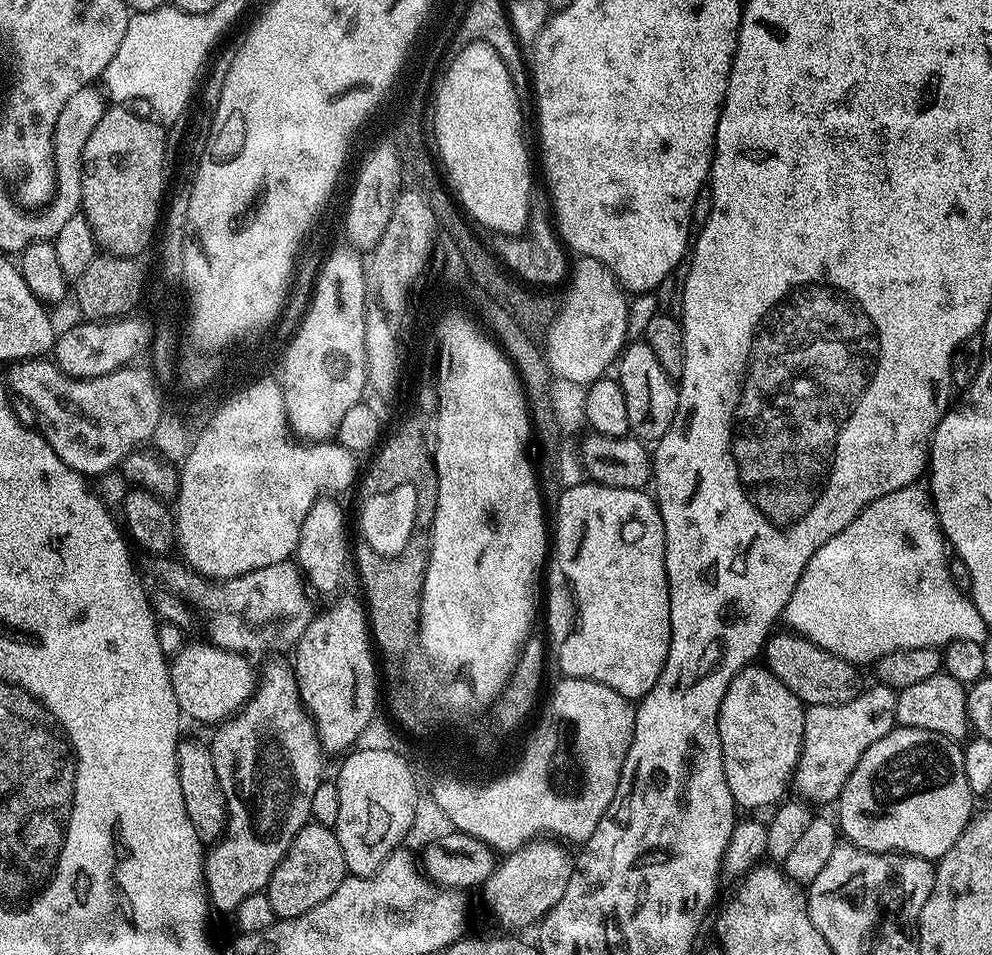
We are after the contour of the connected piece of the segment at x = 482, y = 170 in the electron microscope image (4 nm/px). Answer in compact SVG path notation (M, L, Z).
M474 40L465 43L463 47L449 62L444 77L439 77L438 87L434 92L436 106L433 111L432 132L436 136L435 151L459 207L482 227L516 236L529 225L530 207L534 202L532 168L528 165L528 148L524 145L524 116L520 113L522 98L514 90L514 82L502 58L498 58L498 50L494 50L494 46Z

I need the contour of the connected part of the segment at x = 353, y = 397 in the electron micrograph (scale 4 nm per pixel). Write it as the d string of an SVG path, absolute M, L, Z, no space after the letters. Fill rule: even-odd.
M352 250L348 252L333 251L328 259L322 265L320 273L317 276L316 288L313 290L312 301L308 307L308 312L301 321L300 327L296 331L296 335L287 342L283 349L282 356L288 362L288 376L284 376L284 384L281 390L284 391L284 405L286 406L286 418L288 419L288 427L293 437L299 438L304 442L328 442L333 439L338 430L338 426L342 426L342 417L346 415L346 410L350 410L350 406L361 403L365 399L364 392L368 388L368 375L366 374L366 346L364 339L366 338L366 282L364 281L364 270L366 267L363 259L359 260L357 253Z

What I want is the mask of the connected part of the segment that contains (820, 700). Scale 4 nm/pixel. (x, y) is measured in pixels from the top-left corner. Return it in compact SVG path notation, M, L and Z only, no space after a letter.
M783 631L769 636L762 660L783 684L790 686L792 693L804 701L805 705L850 702L864 691L866 681L860 677L861 669L857 665L814 646L814 642L805 640L803 636Z

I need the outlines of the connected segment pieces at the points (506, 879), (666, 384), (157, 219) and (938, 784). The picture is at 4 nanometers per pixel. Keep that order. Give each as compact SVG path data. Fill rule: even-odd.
M537 838L507 853L497 863L496 869L490 874L490 878L482 885L484 900L492 907L492 912L500 920L533 920L539 921L550 909L566 894L566 882L570 882L574 867L573 853L564 849L563 843L552 838Z
M632 342L621 351L618 357L618 379L622 386L622 394L626 394L626 414L630 417L628 431L639 441L655 442L663 438L666 430L670 430L670 422L674 422L674 414L678 410L680 393L673 377L658 363L654 350L643 342Z
M105 107L102 118L98 126L94 126L94 134L90 134L90 142L86 142L86 150L82 154L82 215L94 234L97 249L110 256L140 251L148 239L148 233L157 230L162 220L160 199L164 196L164 159L169 159L170 156L165 125L155 119L147 120L128 108L131 107Z
M897 726L858 758L858 766L854 766L846 786L840 791L838 828L843 839L855 848L865 848L867 852L909 852L936 862L958 842L962 830L972 821L972 803L974 797L970 782L966 782L963 747L934 730Z

